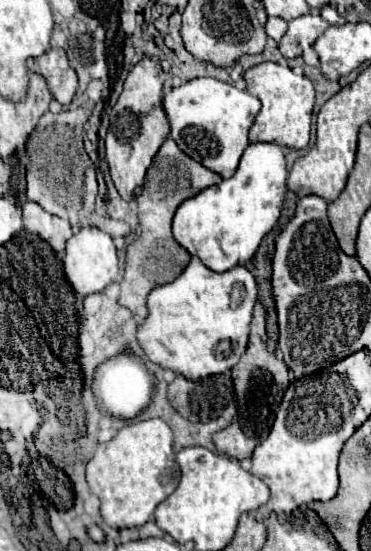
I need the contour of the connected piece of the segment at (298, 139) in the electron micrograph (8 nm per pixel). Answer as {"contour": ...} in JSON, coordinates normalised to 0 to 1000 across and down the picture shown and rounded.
{"contour":[[[704,114],[660,129],[666,165],[709,187],[687,223],[671,238],[682,260],[747,260],[784,270],[822,270],[838,245],[838,205],[849,191],[849,158],[822,136],[790,132],[774,118]]]}

